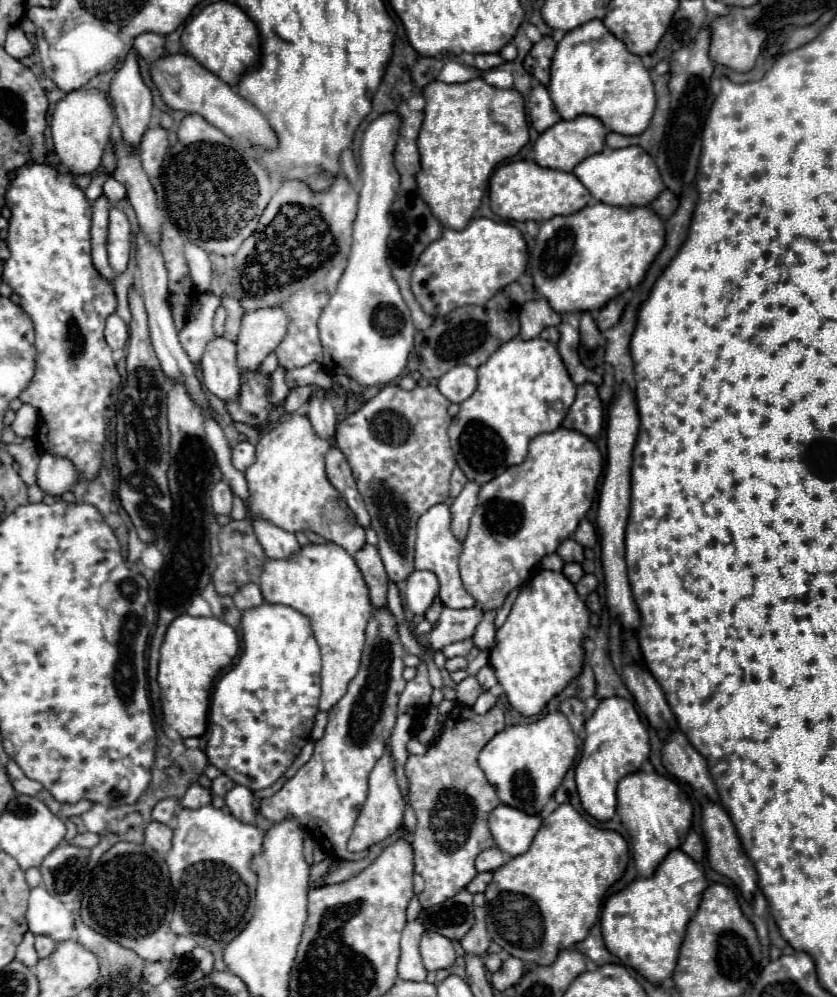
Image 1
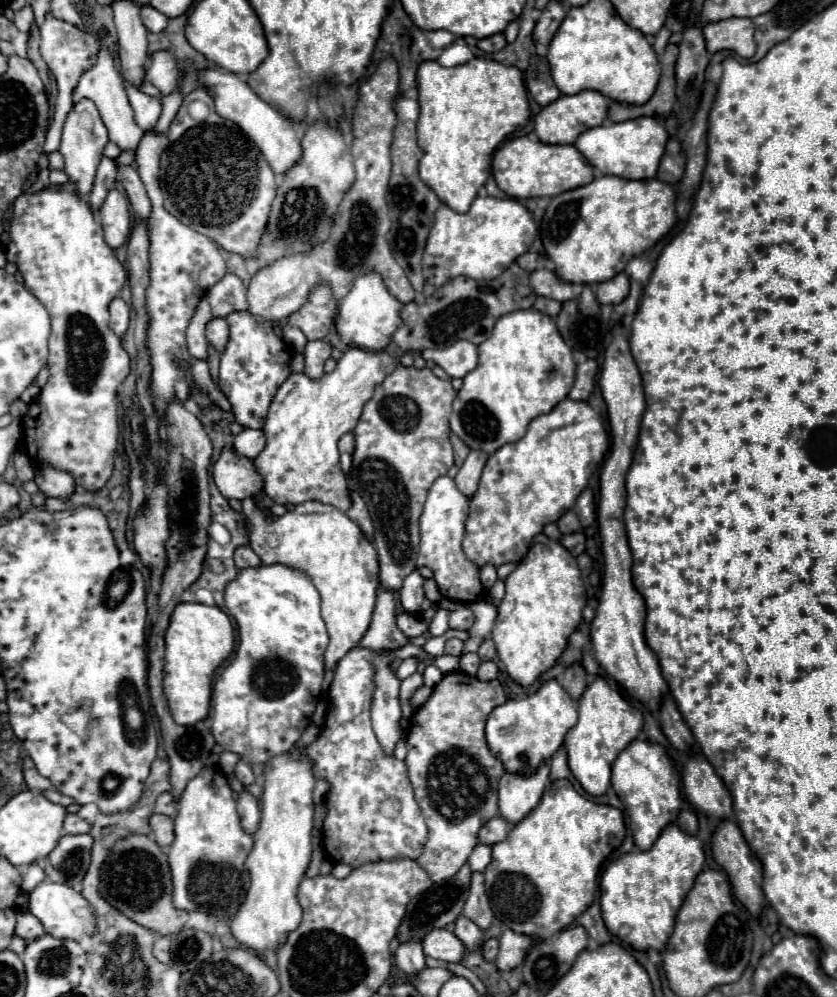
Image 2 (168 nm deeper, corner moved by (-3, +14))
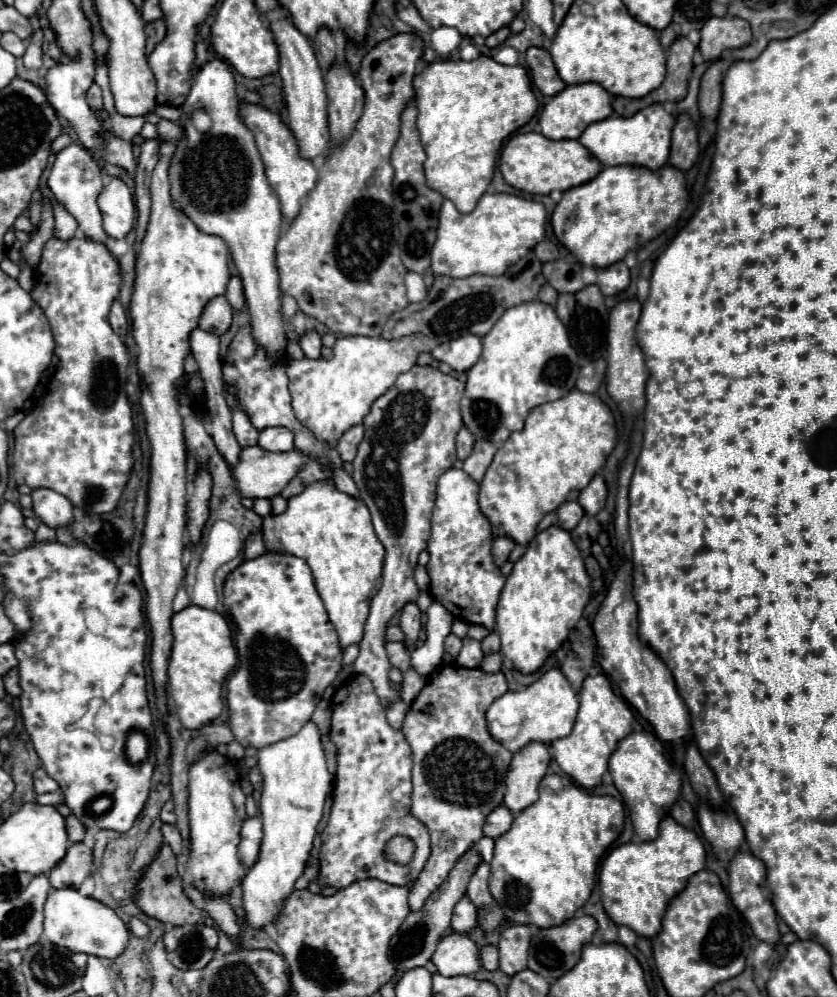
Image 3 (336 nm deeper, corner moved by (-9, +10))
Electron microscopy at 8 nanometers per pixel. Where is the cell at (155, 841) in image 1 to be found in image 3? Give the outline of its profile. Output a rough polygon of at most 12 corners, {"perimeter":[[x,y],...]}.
{"perimeter":[[162,825],[164,841],[176,855],[184,851],[184,843],[176,825]]}

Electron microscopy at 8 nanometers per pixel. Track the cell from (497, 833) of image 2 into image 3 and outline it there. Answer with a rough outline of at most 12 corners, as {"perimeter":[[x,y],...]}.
{"perimeter":[[498,805],[484,823],[486,837],[500,837],[512,825],[512,811]]}

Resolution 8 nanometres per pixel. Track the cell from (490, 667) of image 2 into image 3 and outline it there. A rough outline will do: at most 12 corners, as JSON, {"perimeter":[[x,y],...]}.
{"perimeter":[[488,653],[480,665],[486,673],[496,673],[502,667],[500,653]]}

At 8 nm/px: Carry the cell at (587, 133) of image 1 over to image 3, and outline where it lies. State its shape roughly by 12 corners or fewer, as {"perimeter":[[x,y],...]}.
{"perimeter":[[598,83],[566,85],[540,113],[548,139],[578,139],[612,115]]}

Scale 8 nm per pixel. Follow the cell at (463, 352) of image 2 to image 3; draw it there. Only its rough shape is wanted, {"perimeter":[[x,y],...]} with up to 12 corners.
{"perimeter":[[468,333],[446,341],[432,357],[456,371],[480,359],[480,337]]}

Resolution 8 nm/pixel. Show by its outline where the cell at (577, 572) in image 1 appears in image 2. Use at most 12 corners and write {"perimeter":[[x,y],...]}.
{"perimeter":[[584,533],[560,539],[574,557],[584,553]]}

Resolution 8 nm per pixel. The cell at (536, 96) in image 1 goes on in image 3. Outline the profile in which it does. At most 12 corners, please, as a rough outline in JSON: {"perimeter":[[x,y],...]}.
{"perimeter":[[542,47],[526,51],[534,85],[552,97],[564,89],[564,81]]}

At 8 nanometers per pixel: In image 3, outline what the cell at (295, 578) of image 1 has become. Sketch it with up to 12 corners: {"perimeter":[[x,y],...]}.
{"perimeter":[[330,479],[264,517],[306,559],[340,645],[362,639],[384,545]]}

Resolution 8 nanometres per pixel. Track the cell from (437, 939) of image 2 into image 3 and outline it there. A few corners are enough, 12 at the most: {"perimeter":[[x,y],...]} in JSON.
{"perimeter":[[462,933],[444,935],[432,963],[444,977],[480,969],[478,947]]}

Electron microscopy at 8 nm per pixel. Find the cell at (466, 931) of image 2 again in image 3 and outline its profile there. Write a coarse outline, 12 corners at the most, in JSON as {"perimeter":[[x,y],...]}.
{"perimeter":[[464,895],[454,907],[452,929],[476,927],[476,907]]}

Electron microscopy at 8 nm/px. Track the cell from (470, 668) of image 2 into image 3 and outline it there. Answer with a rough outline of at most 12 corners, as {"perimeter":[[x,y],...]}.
{"perimeter":[[462,639],[456,663],[468,669],[480,667],[484,653],[480,641]]}

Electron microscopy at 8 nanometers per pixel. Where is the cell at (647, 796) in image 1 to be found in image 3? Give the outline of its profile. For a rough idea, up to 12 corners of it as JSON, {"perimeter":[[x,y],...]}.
{"perimeter":[[646,731],[618,741],[608,771],[638,839],[656,837],[680,771]]}

